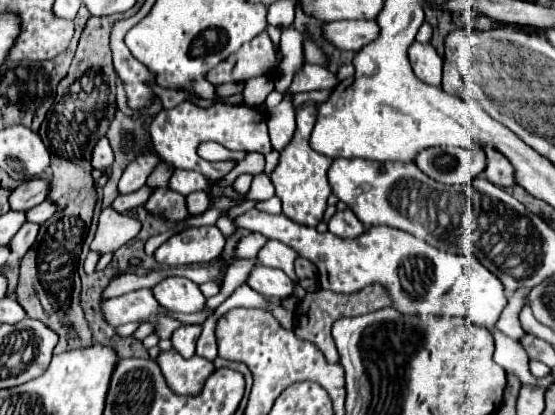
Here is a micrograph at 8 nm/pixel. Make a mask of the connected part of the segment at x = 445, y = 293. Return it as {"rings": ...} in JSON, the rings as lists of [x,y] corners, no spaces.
{"rings":[[[256,208],[240,214],[234,224],[248,232],[280,240],[294,248],[302,258],[314,262],[318,268],[320,288],[352,294],[374,282],[384,284],[392,294],[394,308],[404,314],[462,316],[492,332],[508,304],[502,282],[474,256],[442,252],[424,240],[390,226],[370,226],[354,240],[340,240],[332,232],[318,234],[316,228],[296,224],[284,214],[274,216]]]}

